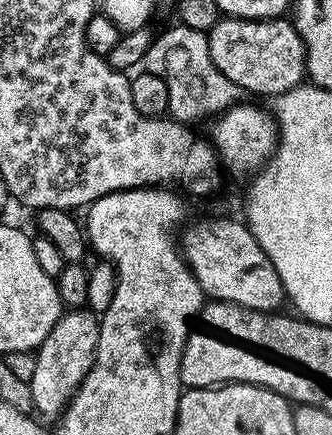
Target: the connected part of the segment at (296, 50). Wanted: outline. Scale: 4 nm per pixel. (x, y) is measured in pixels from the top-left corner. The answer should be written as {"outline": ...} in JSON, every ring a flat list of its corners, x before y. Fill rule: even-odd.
{"outline":[[220,16,212,29,206,30,209,55,225,75,244,94,256,93,270,99,304,84,307,77,307,51,301,35,290,20,272,17,269,21]]}

